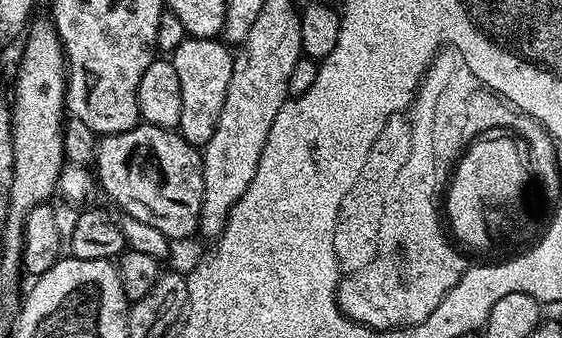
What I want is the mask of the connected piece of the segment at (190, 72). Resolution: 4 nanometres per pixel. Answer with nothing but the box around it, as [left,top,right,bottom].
[172,37,234,148]

